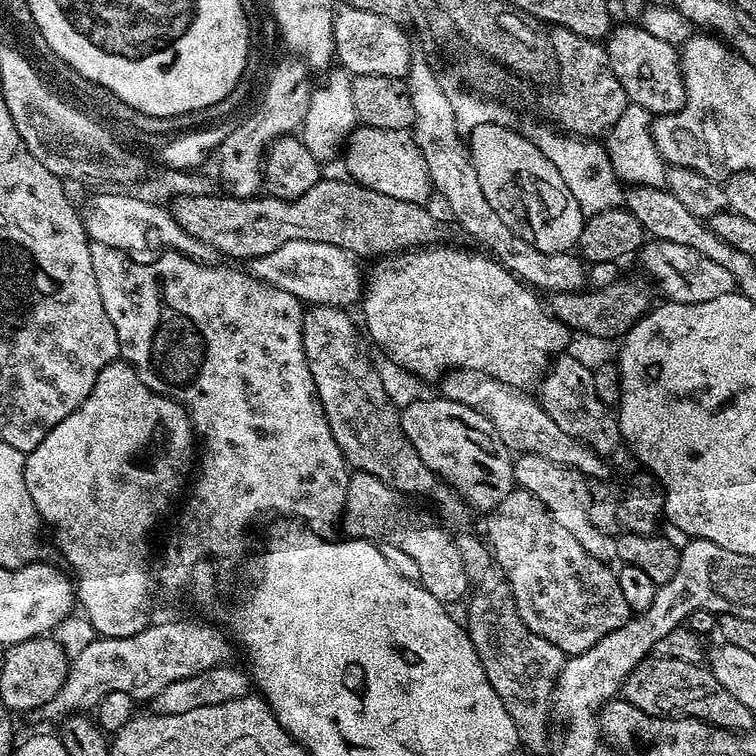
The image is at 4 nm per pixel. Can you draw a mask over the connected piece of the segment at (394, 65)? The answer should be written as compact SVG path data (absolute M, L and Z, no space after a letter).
M351 6L337 11L333 15L334 42L336 43L335 59L339 67L352 76L379 76L404 77L412 65L414 53L408 49L408 40L404 37L405 29L395 24L386 16L369 14L366 10L358 10Z

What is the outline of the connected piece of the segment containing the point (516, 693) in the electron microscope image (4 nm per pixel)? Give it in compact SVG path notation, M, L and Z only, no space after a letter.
M499 583L467 601L466 631L490 686L494 686L494 694L498 694L502 706L506 706L506 714L510 714L510 722L514 722L514 730L518 730L521 745L529 753L540 752L548 744L552 691L558 674L564 669L566 654L528 629L518 614L507 583Z

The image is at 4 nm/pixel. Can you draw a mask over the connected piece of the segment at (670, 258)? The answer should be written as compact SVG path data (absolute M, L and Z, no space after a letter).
M649 239L638 253L639 260L655 287L664 291L663 299L674 304L710 302L710 298L722 298L722 294L737 291L736 279L730 270L706 258L706 254L698 254L698 250L690 250L690 246L682 246L679 242Z

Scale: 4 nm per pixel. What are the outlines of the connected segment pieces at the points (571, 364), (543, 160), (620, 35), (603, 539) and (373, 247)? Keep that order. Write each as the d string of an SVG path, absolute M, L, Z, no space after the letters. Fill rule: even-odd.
M557 355L539 381L538 401L546 414L558 424L559 429L582 441L603 458L610 457L616 447L621 447L620 422L617 413L609 405L599 400L595 393L593 369L572 356ZM560 388L564 388L564 397L560 400Z
M483 124L472 129L466 143L486 202L494 206L494 214L518 238L531 240L543 252L567 252L579 241L586 219L584 212L574 202L566 182L562 182L562 174L554 170L546 154L527 135L519 136L504 124Z
M632 22L632 24L617 23L606 37L606 47L610 58L610 70L614 70L614 78L622 82L622 90L626 90L631 103L642 106L647 112L651 112L653 117L676 112L684 105L686 90L680 73L680 54L677 45L662 42L662 38L654 38L654 34L640 27L639 23Z
M532 453L515 457L512 474L515 483L523 491L534 494L534 498L538 498L542 506L546 506L554 522L560 523L582 545L582 550L586 550L586 554L604 558L607 557L607 552L609 555L613 551L613 541L605 533L600 532L598 526L594 526L594 522L590 522L590 490L588 489L590 480L588 477L576 469L555 464L547 458L535 456Z
M322 178L302 198L279 200L267 194L257 194L247 198L239 198L227 194L213 194L198 197L178 197L170 204L172 216L198 242L202 242L213 253L221 252L224 256L233 256L236 260L247 262L257 260L262 254L274 254L278 246L286 246L286 242L326 242L330 246L338 246L351 252L357 258L387 258L397 252L406 252L414 248L436 246L441 243L444 228L427 212L423 204L399 201L387 194L353 182L351 179L328 180Z

